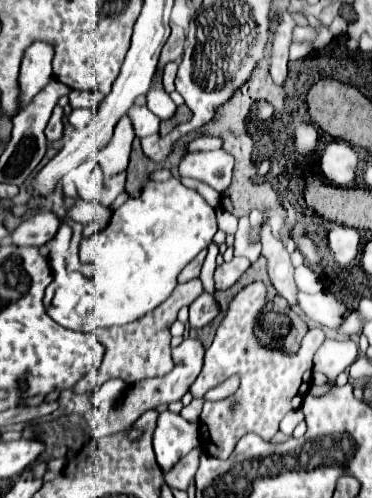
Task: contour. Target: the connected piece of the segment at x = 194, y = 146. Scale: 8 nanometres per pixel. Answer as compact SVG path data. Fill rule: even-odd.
M199 136L199 138L195 138L193 142L189 142L189 146L187 146L187 150L191 152L205 152L205 150L217 150L217 148L221 148L221 140L219 138L211 138L211 136Z

